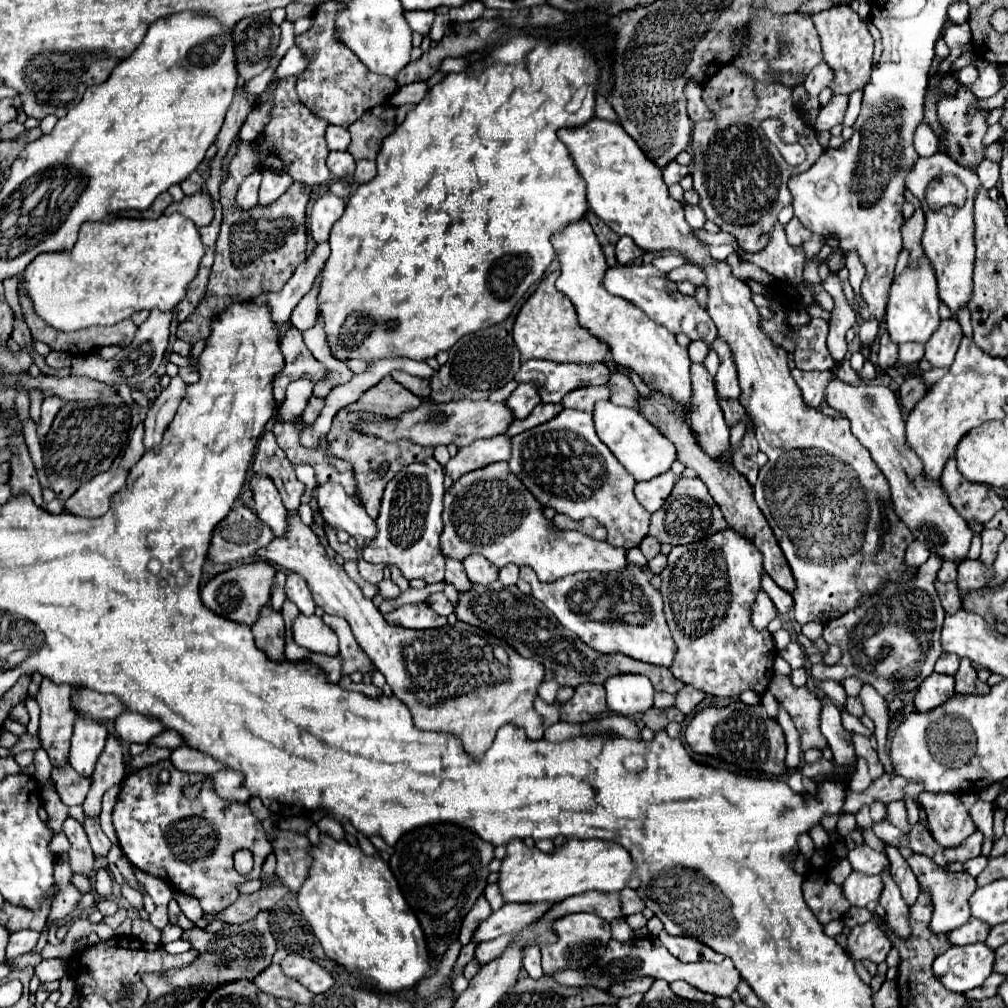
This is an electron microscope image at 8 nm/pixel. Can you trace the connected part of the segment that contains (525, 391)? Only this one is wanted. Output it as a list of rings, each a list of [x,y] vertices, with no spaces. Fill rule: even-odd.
[[[519,384],[511,396],[505,400],[507,408],[511,410],[511,414],[515,418],[525,418],[531,414],[531,410],[539,404],[541,400],[537,398],[537,390],[533,390],[533,386],[529,384]]]

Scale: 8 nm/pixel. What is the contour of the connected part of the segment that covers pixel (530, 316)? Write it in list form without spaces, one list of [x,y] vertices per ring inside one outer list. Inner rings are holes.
[[[557,272],[545,276],[539,282],[537,290],[531,294],[531,298],[527,298],[527,302],[521,306],[521,310],[515,318],[513,340],[515,340],[515,346],[521,352],[521,362],[527,362],[531,358],[553,360],[557,364],[567,364],[567,362],[595,364],[595,362],[603,362],[605,354],[607,354],[607,348],[603,350],[603,342],[597,340],[593,334],[589,334],[587,330],[583,330],[579,326],[571,300],[553,286],[557,276],[559,276]]]

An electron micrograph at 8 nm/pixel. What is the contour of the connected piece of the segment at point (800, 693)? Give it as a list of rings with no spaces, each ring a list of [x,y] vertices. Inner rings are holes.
[[[773,674],[767,692],[771,692],[789,712],[799,736],[801,752],[809,748],[825,748],[825,738],[819,730],[819,698],[807,686],[795,686],[789,676]]]

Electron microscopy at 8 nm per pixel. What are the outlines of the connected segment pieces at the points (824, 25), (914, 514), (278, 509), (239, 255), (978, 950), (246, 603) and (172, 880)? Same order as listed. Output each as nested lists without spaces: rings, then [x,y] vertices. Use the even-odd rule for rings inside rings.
[[[833,6],[819,14],[813,14],[813,24],[819,32],[823,58],[833,68],[835,80],[831,84],[833,94],[851,94],[863,88],[869,80],[871,62],[873,62],[873,36],[869,34],[867,26],[861,22],[859,14],[851,10],[851,6]]]
[[[833,376],[825,386],[825,402],[839,414],[847,416],[851,422],[851,432],[859,438],[859,442],[871,452],[871,458],[885,474],[895,514],[913,530],[913,536],[923,542],[929,552],[937,554],[941,560],[951,560],[957,566],[967,558],[973,530],[953,510],[949,498],[941,490],[939,482],[927,482],[921,476],[921,460],[909,450],[905,442],[905,420],[897,396],[891,388],[877,382],[861,382],[849,384],[841,378]]]
[[[251,474],[251,492],[253,492],[253,502],[255,502],[255,514],[273,530],[275,536],[285,534],[285,514],[287,508],[281,502],[281,496],[271,482],[269,476],[265,474]]]
[[[239,138],[237,152],[231,158],[227,166],[227,178],[221,186],[221,204],[223,204],[223,224],[217,238],[215,248],[215,264],[209,276],[207,294],[195,308],[195,312],[177,328],[177,338],[195,344],[201,338],[207,338],[211,334],[213,316],[223,312],[227,306],[235,302],[253,300],[261,292],[277,292],[285,286],[285,282],[291,278],[293,270],[305,262],[305,242],[307,242],[307,230],[305,230],[305,206],[311,194],[311,188],[293,182],[289,190],[273,204],[261,208],[253,206],[251,210],[237,210],[233,204],[237,186],[245,176],[257,170],[259,166],[259,150],[255,150],[253,142],[245,142]]]
[[[985,944],[953,946],[933,962],[935,978],[951,992],[967,992],[981,986],[993,972],[993,950]]]
[[[265,560],[231,568],[227,572],[217,574],[213,580],[209,580],[201,588],[201,600],[203,600],[203,604],[207,608],[211,608],[213,612],[217,612],[219,616],[229,618],[229,620],[239,622],[239,624],[251,626],[255,622],[259,610],[269,602],[273,574],[275,574],[275,568],[269,562],[265,562]]]
[[[161,760],[153,766],[147,766],[147,768],[141,768],[141,770],[129,774],[121,784],[121,792],[119,792],[117,804],[113,808],[113,826],[117,830],[121,850],[125,852],[125,856],[129,858],[129,862],[135,868],[165,880],[175,892],[183,892],[183,894],[191,894],[191,896],[199,898],[201,908],[207,914],[219,914],[221,910],[225,910],[229,904],[233,904],[241,896],[239,886],[243,882],[261,876],[261,866],[271,852],[271,844],[265,838],[261,822],[253,816],[253,812],[249,810],[247,804],[221,800],[209,784],[203,784],[197,798],[187,798],[185,788],[189,784],[195,784],[193,776],[203,776],[203,774],[179,772],[179,770],[175,770],[175,766],[169,760]],[[161,770],[169,772],[167,782],[159,782]],[[241,848],[251,850],[253,858],[255,858],[255,868],[247,876],[239,876],[233,868],[233,854]]]

